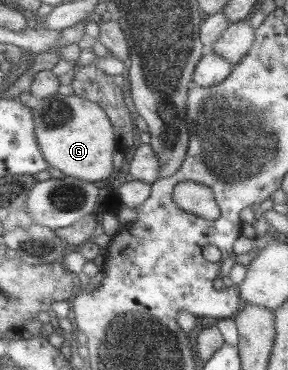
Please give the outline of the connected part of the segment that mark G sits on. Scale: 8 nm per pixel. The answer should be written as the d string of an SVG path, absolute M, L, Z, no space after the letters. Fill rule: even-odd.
M53 92L29 104L35 139L49 166L65 176L101 183L112 179L111 155L118 149L111 122L106 113L92 101Z

